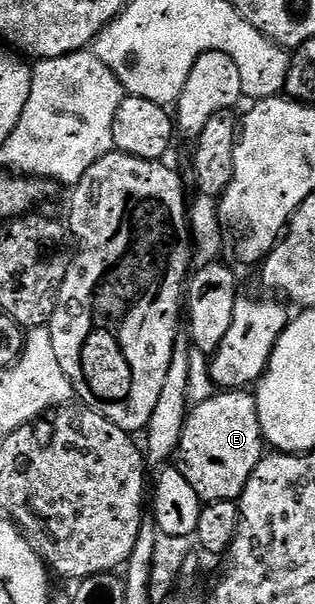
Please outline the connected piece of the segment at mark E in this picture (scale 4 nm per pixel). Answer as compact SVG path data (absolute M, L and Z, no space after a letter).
M222 389L208 401L189 408L177 454L182 455L182 476L196 489L203 504L239 500L264 454L264 440L257 417L257 402L246 389Z

